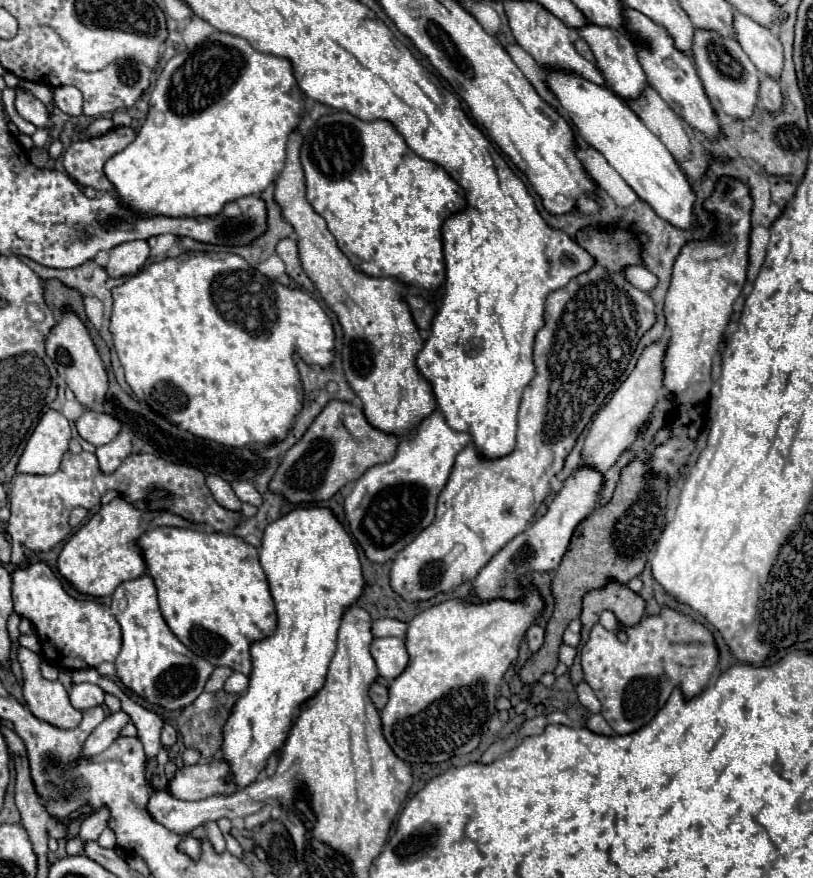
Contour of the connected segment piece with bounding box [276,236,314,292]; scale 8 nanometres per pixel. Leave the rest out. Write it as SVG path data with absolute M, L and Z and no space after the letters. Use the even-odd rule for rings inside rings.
M296 236L284 238L278 242L276 246L276 254L284 260L286 264L286 272L292 280L296 280L300 286L304 286L308 292L314 292L314 284L310 282L310 278L304 274L302 266L300 266L300 256L298 256L298 244L296 244Z

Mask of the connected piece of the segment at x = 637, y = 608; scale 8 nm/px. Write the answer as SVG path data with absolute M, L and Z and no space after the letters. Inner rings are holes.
M608 580L606 586L592 590L584 596L584 610L582 610L582 644L588 640L590 634L590 626L594 626L598 622L602 610L612 610L616 614L616 618L626 624L626 626L634 626L640 622L640 618L644 616L644 608L646 602L640 594L632 592L626 584L620 584L616 580Z

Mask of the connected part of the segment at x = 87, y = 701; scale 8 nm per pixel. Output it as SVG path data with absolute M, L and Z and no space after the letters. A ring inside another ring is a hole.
M76 684L70 690L70 704L78 710L88 710L92 706L104 704L104 690L96 684Z

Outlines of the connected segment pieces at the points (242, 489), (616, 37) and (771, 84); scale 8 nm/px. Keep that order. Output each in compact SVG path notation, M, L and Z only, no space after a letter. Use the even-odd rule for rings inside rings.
M234 482L232 484L236 496L242 500L242 502L248 502L248 504L254 504L254 506L260 506L262 504L262 496L260 492L254 488L252 482Z
M584 24L582 28L576 30L580 38L584 38L588 42L588 46L592 48L594 56L596 56L596 64L602 72L602 76L606 78L608 86L612 92L616 92L618 96L622 98L638 98L640 92L646 88L646 74L642 70L642 66L638 64L638 58L636 58L636 50L634 50L634 44L632 40L616 30L616 28L608 28L608 26L598 26L598 24Z
M762 76L760 90L758 90L758 98L760 98L760 104L766 110L776 112L780 108L780 104L782 104L782 94L780 94L778 80L774 80L772 76Z

